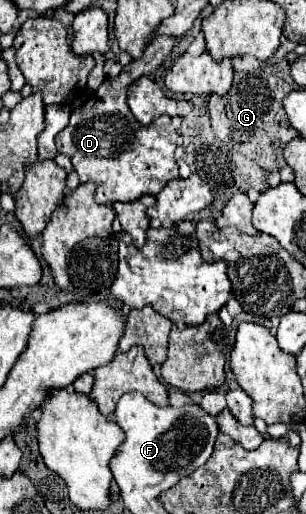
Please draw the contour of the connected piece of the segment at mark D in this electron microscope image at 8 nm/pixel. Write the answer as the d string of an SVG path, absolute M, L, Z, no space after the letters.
M159 36L155 38L145 54L139 60L133 60L123 72L115 78L105 78L97 92L79 108L71 112L71 120L55 138L57 150L71 158L79 180L93 182L97 186L95 202L113 204L113 202L133 202L145 194L159 194L167 182L179 178L177 162L173 158L177 130L171 124L171 116L163 114L153 120L149 126L137 122L133 112L127 106L127 86L131 80L153 74L163 60L171 54L179 38Z

